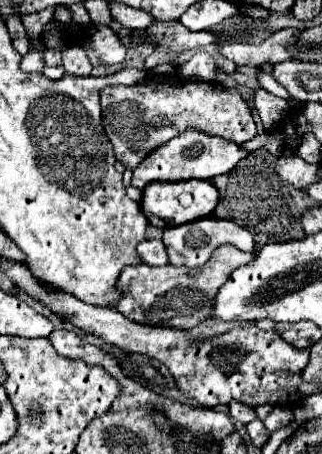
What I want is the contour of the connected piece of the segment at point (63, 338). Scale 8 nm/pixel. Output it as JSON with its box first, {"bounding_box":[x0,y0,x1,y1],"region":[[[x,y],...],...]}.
{"bounding_box":[47,330,133,398],"region":[[[53,330],[47,338],[53,344],[53,348],[57,350],[57,354],[73,358],[73,360],[83,360],[85,364],[103,366],[109,374],[113,374],[113,378],[121,380],[121,394],[117,398],[127,398],[127,390],[131,390],[131,382],[133,380],[127,378],[121,372],[121,368],[117,366],[115,358],[111,354],[107,354],[105,348],[99,348],[99,346],[93,346],[93,344],[85,342],[83,338],[79,338],[71,330]]]}

